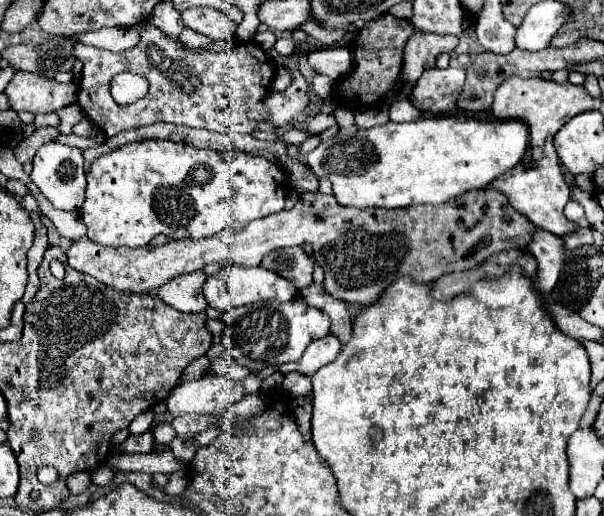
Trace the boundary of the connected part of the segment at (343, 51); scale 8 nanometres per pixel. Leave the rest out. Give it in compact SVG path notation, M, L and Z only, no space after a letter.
M325 47L311 51L307 55L309 65L315 73L327 75L331 79L343 79L353 71L353 55L349 47Z

